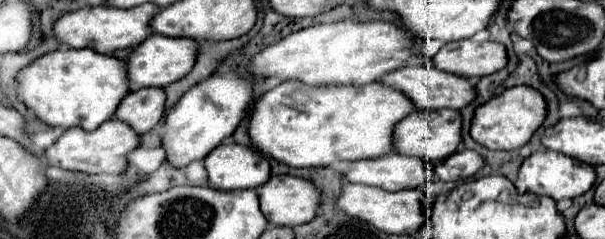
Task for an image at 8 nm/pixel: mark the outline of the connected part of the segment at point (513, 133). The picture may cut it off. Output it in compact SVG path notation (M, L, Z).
M511 87L511 89L503 89L499 95L491 97L487 103L475 109L469 133L479 145L487 149L511 151L523 147L533 137L533 133L541 127L543 119L545 119L543 95L533 87Z

